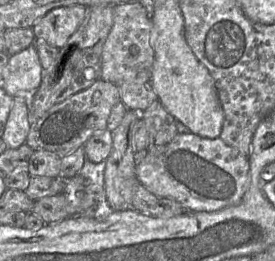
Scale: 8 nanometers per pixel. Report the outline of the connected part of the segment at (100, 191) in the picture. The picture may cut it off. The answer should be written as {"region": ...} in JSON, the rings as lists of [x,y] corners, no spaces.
{"region":[[[86,160],[79,172],[84,180],[85,199],[79,208],[88,209],[89,205],[93,205],[96,208],[94,218],[104,218],[114,212],[106,199],[105,167],[106,161],[94,163]]]}

